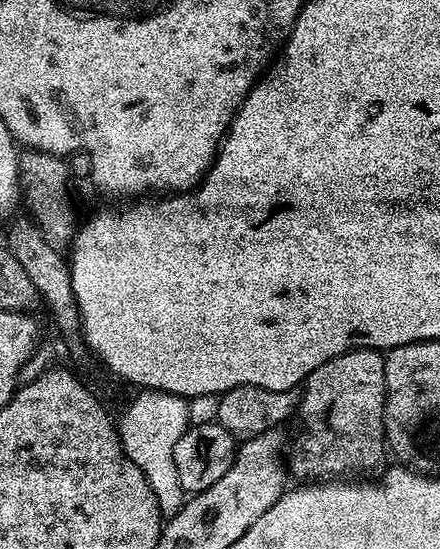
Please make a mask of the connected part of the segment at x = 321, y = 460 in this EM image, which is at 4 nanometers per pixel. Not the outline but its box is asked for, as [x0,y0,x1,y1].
[295,348,387,480]

